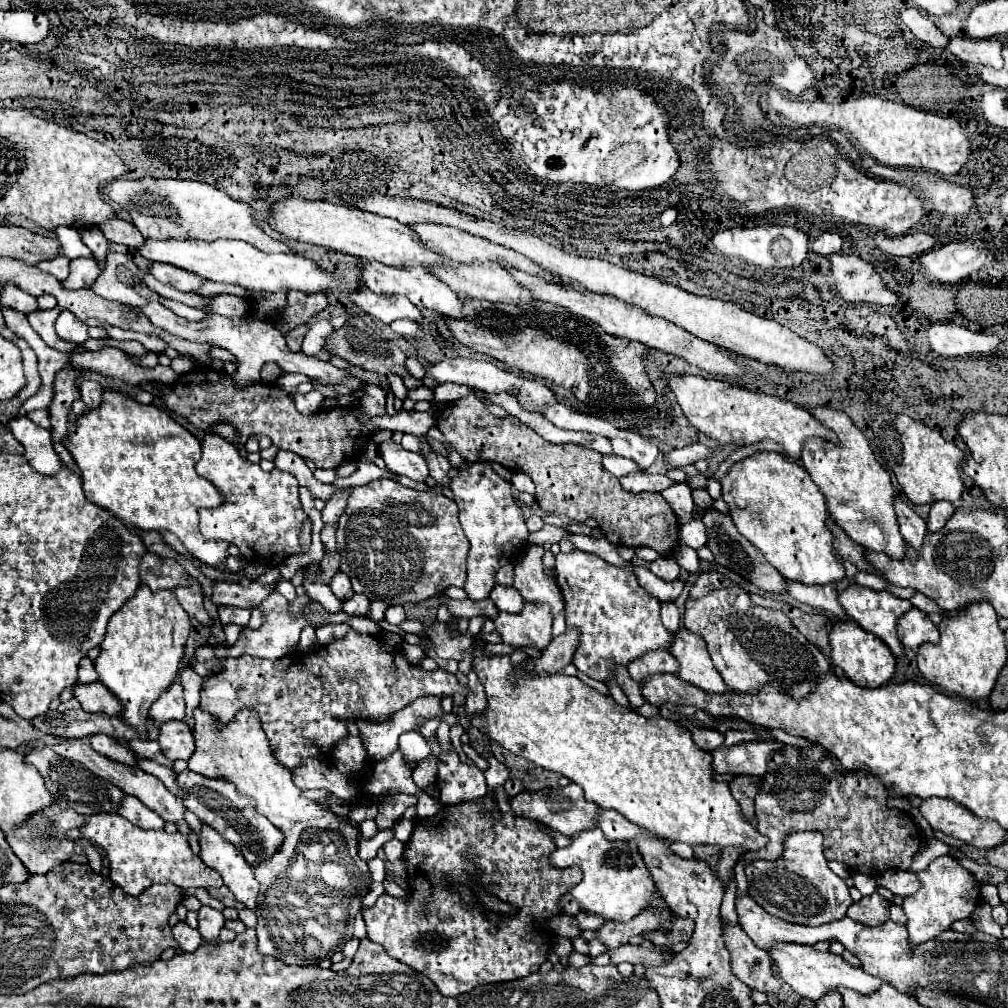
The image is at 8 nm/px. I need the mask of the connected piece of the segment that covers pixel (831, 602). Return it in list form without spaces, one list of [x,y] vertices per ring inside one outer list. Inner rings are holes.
[[[848,580],[826,584],[826,588],[812,588],[812,586],[806,586],[806,584],[788,582],[788,594],[792,598],[796,598],[798,602],[804,602],[804,604],[808,604],[812,608],[832,612],[838,618],[844,618],[846,616],[844,608],[838,602],[838,592],[842,592],[846,588],[848,588]]]

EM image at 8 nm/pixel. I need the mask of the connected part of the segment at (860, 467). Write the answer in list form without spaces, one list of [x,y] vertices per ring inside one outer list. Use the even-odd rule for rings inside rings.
[[[816,408],[812,410],[812,414],[824,426],[832,428],[840,440],[840,446],[834,446],[832,442],[826,442],[822,438],[808,438],[802,450],[802,464],[812,476],[814,484],[826,496],[830,518],[834,518],[834,522],[866,550],[884,552],[890,558],[904,558],[906,542],[898,530],[894,512],[894,486],[890,482],[890,474],[876,462],[866,436],[844,412]]]

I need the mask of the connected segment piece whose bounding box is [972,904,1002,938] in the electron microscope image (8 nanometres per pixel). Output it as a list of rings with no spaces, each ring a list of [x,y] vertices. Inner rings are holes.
[[[980,904],[978,910],[974,910],[974,916],[972,916],[972,922],[978,930],[986,932],[986,934],[992,934],[996,938],[1002,938],[1002,928],[992,920],[990,916],[990,906],[988,904]]]

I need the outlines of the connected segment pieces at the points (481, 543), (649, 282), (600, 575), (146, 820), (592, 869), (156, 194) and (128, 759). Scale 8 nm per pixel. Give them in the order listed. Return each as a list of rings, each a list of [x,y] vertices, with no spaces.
[[[474,462],[460,468],[450,480],[450,490],[454,492],[454,502],[460,508],[460,524],[470,540],[468,552],[468,578],[464,590],[470,600],[484,600],[494,588],[494,574],[500,566],[514,562],[526,550],[528,528],[520,506],[516,506],[510,482],[502,480],[488,462]]]
[[[344,196],[346,202],[358,206],[360,210],[366,212],[374,212],[386,218],[394,218],[402,224],[440,224],[440,226],[450,226],[450,228],[458,228],[464,230],[472,236],[478,238],[486,238],[494,244],[500,244],[504,248],[516,250],[520,254],[524,254],[526,258],[538,262],[540,266],[544,266],[546,270],[552,270],[554,274],[562,276],[562,280],[568,280],[572,284],[580,284],[590,292],[596,294],[608,294],[612,298],[618,298],[630,306],[636,306],[640,310],[644,310],[646,314],[658,316],[658,318],[666,318],[668,322],[674,322],[676,326],[682,326],[686,332],[690,332],[696,338],[714,342],[730,352],[736,352],[740,356],[758,360],[766,366],[778,366],[784,372],[810,372],[810,374],[820,374],[820,376],[828,376],[834,372],[834,362],[826,356],[826,352],[822,348],[818,348],[816,344],[800,338],[798,334],[794,334],[790,328],[774,322],[774,320],[764,320],[752,312],[746,312],[744,308],[732,304],[732,302],[722,302],[722,300],[714,300],[714,298],[704,298],[704,296],[694,296],[686,290],[680,290],[672,284],[660,282],[658,278],[650,278],[644,274],[636,274],[630,270],[624,270],[620,266],[614,266],[606,260],[596,260],[596,258],[580,258],[580,256],[572,256],[544,240],[540,240],[538,236],[532,236],[528,232],[522,230],[514,230],[514,228],[506,228],[500,224],[492,224],[488,220],[478,220],[472,218],[468,214],[462,214],[458,210],[450,210],[446,206],[438,206],[432,202],[422,202],[422,200],[410,200],[410,198],[390,198],[390,196],[368,196],[362,200],[350,200]]]
[[[572,550],[568,554],[560,552],[554,570],[566,605],[566,618],[572,618],[572,624],[566,622],[566,628],[574,628],[580,634],[578,650],[572,658],[574,666],[578,664],[576,660],[580,660],[580,672],[594,680],[614,682],[616,666],[628,666],[650,650],[670,648],[672,634],[660,622],[660,604],[638,586],[634,574],[582,550]]]
[[[124,796],[122,806],[118,808],[118,814],[128,818],[134,826],[138,826],[142,830],[162,830],[164,828],[162,818],[158,818],[158,814],[154,814],[150,808],[142,806],[142,802],[138,802],[138,798]]]
[[[598,828],[576,834],[574,838],[570,838],[570,844],[566,848],[556,848],[550,854],[550,864],[556,868],[582,868],[582,880],[574,888],[570,888],[570,896],[578,902],[580,910],[602,916],[604,920],[622,922],[634,918],[648,906],[648,900],[654,892],[654,880],[650,878],[642,856],[634,854],[626,842],[606,840],[602,830]]]
[[[142,178],[142,180],[114,180],[110,184],[104,186],[104,196],[118,202],[122,208],[128,210],[134,226],[142,232],[144,238],[148,240],[166,240],[166,238],[174,238],[174,240],[204,240],[204,242],[212,242],[212,240],[220,240],[220,238],[232,238],[232,240],[244,240],[248,244],[252,244],[254,248],[262,250],[262,252],[282,252],[282,254],[292,254],[290,246],[270,238],[260,226],[258,220],[250,208],[250,204],[246,202],[238,202],[234,198],[230,198],[226,192],[204,184],[204,182],[194,182],[194,180],[168,180],[168,178]]]
[[[94,734],[94,738],[90,738],[90,746],[98,754],[102,754],[102,756],[106,756],[110,760],[116,760],[116,762],[126,764],[126,766],[138,766],[134,752],[128,750],[126,746],[122,746],[118,740],[106,736],[106,734]]]

